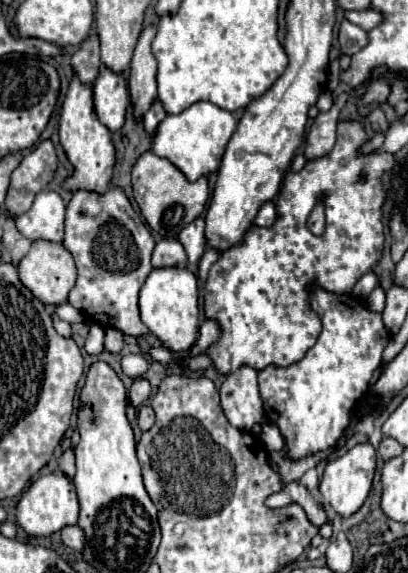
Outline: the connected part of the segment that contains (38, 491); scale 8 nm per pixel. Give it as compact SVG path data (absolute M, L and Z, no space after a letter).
M45 474L39 476L31 486L23 492L17 504L17 522L29 536L51 536L65 526L77 524L79 516L79 502L75 486L63 474Z

